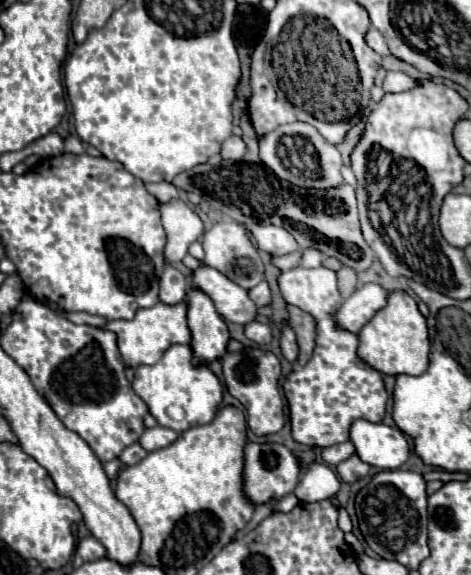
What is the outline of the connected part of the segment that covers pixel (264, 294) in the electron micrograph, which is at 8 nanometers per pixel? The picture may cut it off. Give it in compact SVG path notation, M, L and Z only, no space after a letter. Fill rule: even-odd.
M262 281L262 283L258 283L254 289L250 289L248 295L252 297L252 301L256 303L258 309L270 305L270 301L272 301L272 297L270 297L270 289L268 289L268 283L266 283L266 281Z

